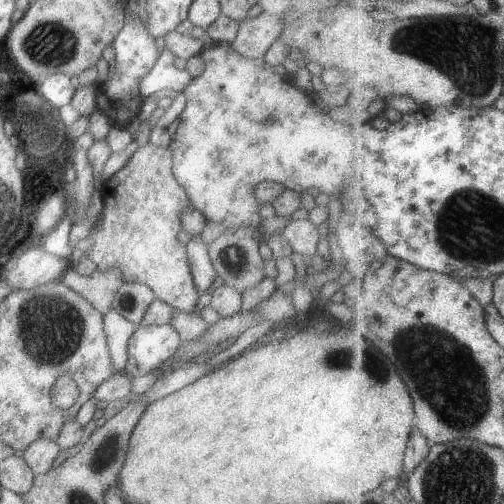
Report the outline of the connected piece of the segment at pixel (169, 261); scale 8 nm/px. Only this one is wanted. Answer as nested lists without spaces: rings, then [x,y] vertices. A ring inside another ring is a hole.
[[[150,142],[139,146],[119,170],[101,184],[102,224],[92,233],[91,248],[85,255],[95,264],[96,270],[103,272],[107,268],[117,268],[119,278],[125,283],[141,283],[148,286],[155,298],[165,302],[176,310],[185,313],[196,312],[198,292],[193,284],[193,276],[187,262],[185,247],[179,244],[177,236],[181,228],[179,212],[190,204],[185,190],[171,173],[171,150],[168,147],[156,147]]]

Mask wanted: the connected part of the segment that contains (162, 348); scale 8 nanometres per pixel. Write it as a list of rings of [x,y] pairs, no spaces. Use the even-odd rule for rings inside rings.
[[[137,324],[133,336],[127,340],[127,362],[121,373],[130,380],[151,373],[173,356],[180,342],[179,334],[171,324]]]

